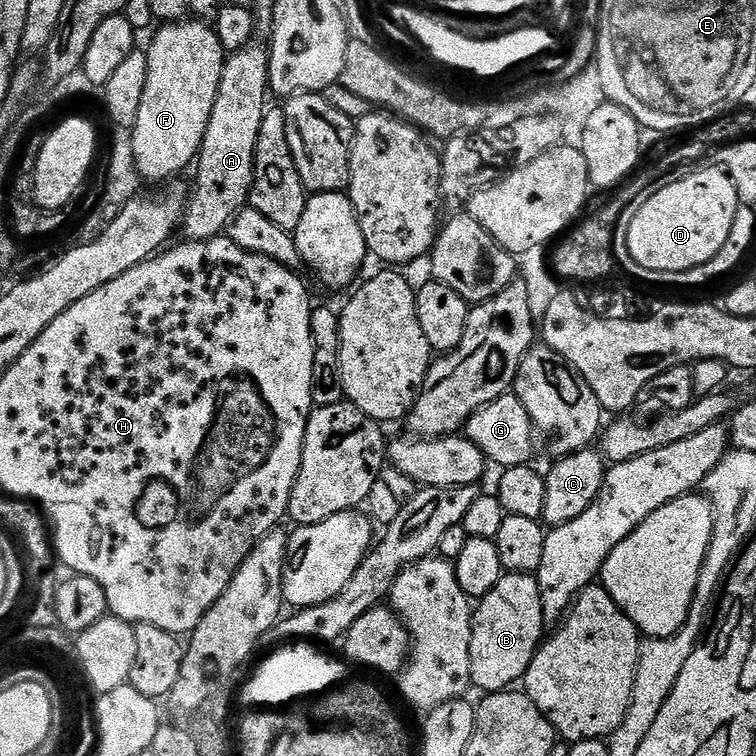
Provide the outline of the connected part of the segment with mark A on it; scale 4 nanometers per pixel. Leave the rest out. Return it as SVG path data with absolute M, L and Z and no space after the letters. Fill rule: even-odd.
M252 42L247 48L231 53L224 61L218 98L214 102L200 154L194 164L196 189L195 186L191 189L187 211L184 213L182 232L185 232L188 240L212 240L221 235L249 203L258 130L262 130L262 118L270 97L269 59L269 49L259 48L256 42Z

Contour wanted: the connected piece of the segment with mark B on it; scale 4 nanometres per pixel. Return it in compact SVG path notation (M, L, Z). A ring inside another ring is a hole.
M510 572L479 601L472 617L470 674L473 685L480 687L481 693L503 692L523 681L546 636L544 600L545 593L541 592L535 575Z

